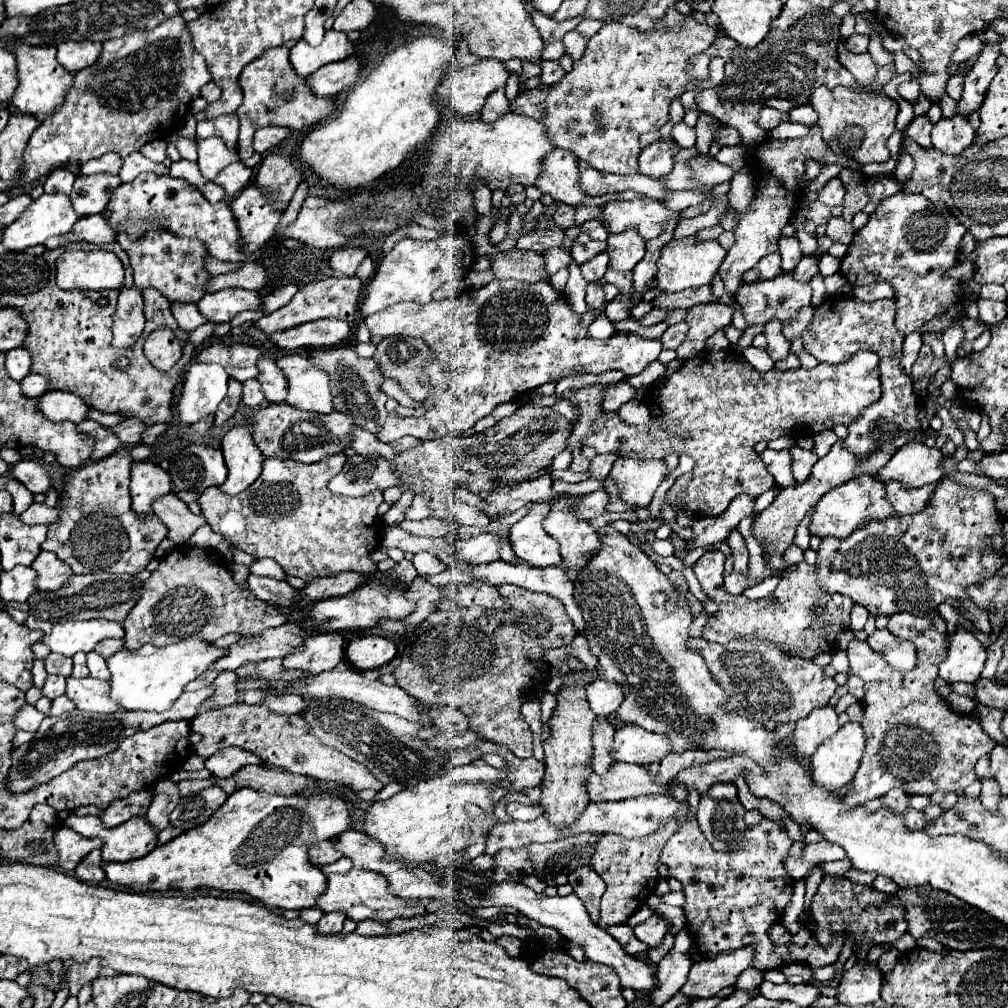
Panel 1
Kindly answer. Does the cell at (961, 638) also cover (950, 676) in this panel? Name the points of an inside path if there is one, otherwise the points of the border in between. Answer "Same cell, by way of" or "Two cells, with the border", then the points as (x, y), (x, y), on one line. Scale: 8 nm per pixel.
Same cell, by way of (954, 658)

